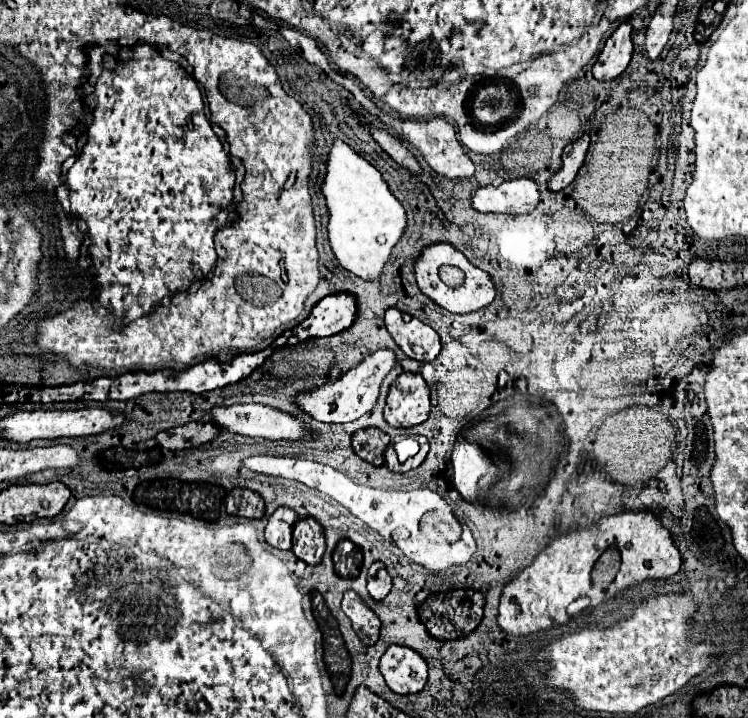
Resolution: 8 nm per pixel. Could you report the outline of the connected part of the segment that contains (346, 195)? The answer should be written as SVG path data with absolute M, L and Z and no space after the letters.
M339 139L333 141L327 155L327 173L321 191L329 211L329 243L339 265L365 281L379 279L391 249L407 225L403 205L389 191L381 173Z

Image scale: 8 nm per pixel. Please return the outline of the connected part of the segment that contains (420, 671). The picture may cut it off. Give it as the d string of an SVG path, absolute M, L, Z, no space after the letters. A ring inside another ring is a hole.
M389 645L381 657L379 669L387 687L399 695L419 693L427 683L425 659L417 651L403 645Z

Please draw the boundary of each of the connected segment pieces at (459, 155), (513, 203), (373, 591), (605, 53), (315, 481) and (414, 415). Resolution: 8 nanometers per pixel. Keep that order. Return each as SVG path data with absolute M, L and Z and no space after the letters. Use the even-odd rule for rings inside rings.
M353 83L353 91L351 91L351 93L355 95L355 99L361 103L361 107L363 107L367 113L371 113L371 115L375 115L377 119L381 119L381 121L385 123L385 127L395 129L397 135L401 135L401 137L407 139L413 147L417 147L417 149L423 153L425 161L429 163L429 167L431 167L435 173L445 175L447 179L467 179L467 177L471 177L471 175L475 173L473 161L467 157L463 145L459 143L459 139L457 139L457 135L455 135L455 129L453 129L445 119L431 119L431 121L403 121L403 119L393 119L391 115L381 113L381 109L375 105L375 101L369 99L369 97L361 91L361 87L359 87L357 83Z
M513 179L499 187L477 189L471 205L479 213L529 213L539 203L539 189L533 179Z
M373 563L367 575L367 591L375 601L383 601L391 591L391 577L383 563Z
M621 23L613 35L605 41L603 51L597 57L597 63L593 65L593 75L597 81L611 81L617 75L621 75L633 53L633 43L631 43L631 25Z
M247 457L243 465L261 475L269 477L283 477L283 479L293 479L299 481L311 489L317 489L331 499L335 499L339 505L349 509L357 519L361 519L367 527L375 529L383 539L391 541L397 545L403 555L413 561L423 565L429 571L443 571L453 565L465 565L471 555L475 553L475 543L471 533L463 533L461 523L453 515L451 507L445 503L441 495L429 489L417 489L417 491L381 491L381 489L371 489L353 483L347 479L343 473L335 471L329 465L309 461L309 459L291 459L291 457Z
M401 373L389 387L385 421L393 427L413 427L429 417L429 387L419 373Z

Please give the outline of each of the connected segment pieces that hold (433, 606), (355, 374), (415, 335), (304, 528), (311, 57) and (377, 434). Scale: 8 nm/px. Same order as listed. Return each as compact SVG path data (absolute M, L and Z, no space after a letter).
M455 589L427 597L419 607L419 619L435 639L463 639L483 619L483 593Z
M381 349L377 353L371 353L369 357L365 357L357 367L353 367L351 371L347 371L341 379L337 379L335 383L325 383L315 387L313 391L301 393L293 399L293 403L307 415L311 415L317 421L323 423L349 423L359 419L361 415L369 413L379 397L379 385L385 379L385 375L393 369L395 365L395 353L389 349Z
M399 309L385 311L385 327L397 347L415 361L433 361L441 351L441 341L435 329L415 317L407 317Z
M301 519L293 529L293 553L307 565L319 565L325 553L323 527L315 519Z
M307 41L301 51L303 51L303 55L305 55L305 59L307 59L309 63L313 63L313 65L317 65L317 67L321 67L323 71L329 73L329 69L331 69L331 67L329 67L329 59L327 59L327 55L325 55L317 45L313 45L313 41Z
M367 427L367 429L361 429L353 435L353 451L357 455L361 455L363 461L375 465L375 467L381 467L383 465L383 453L389 445L389 435L383 433L381 429L375 429L375 427Z

